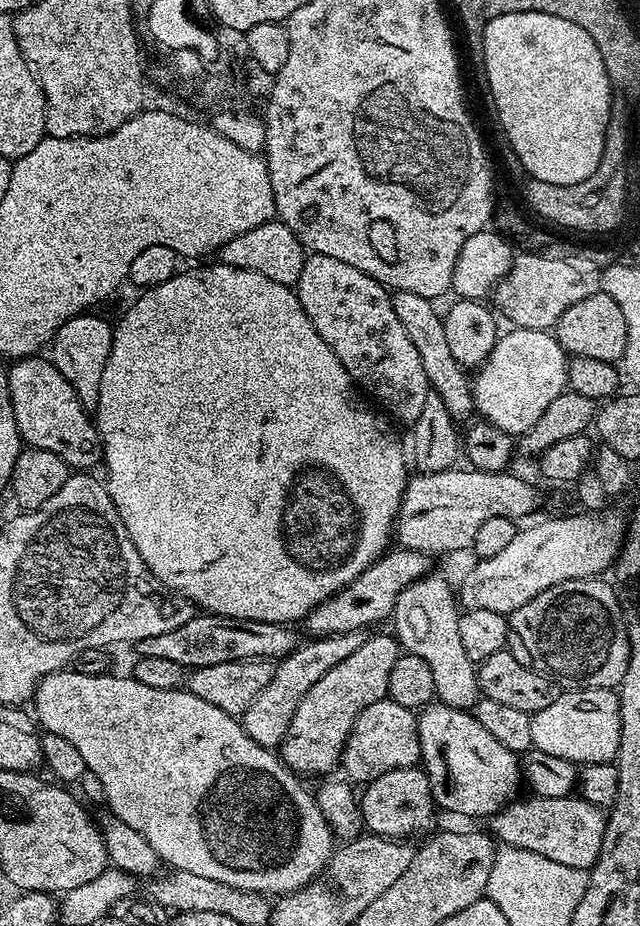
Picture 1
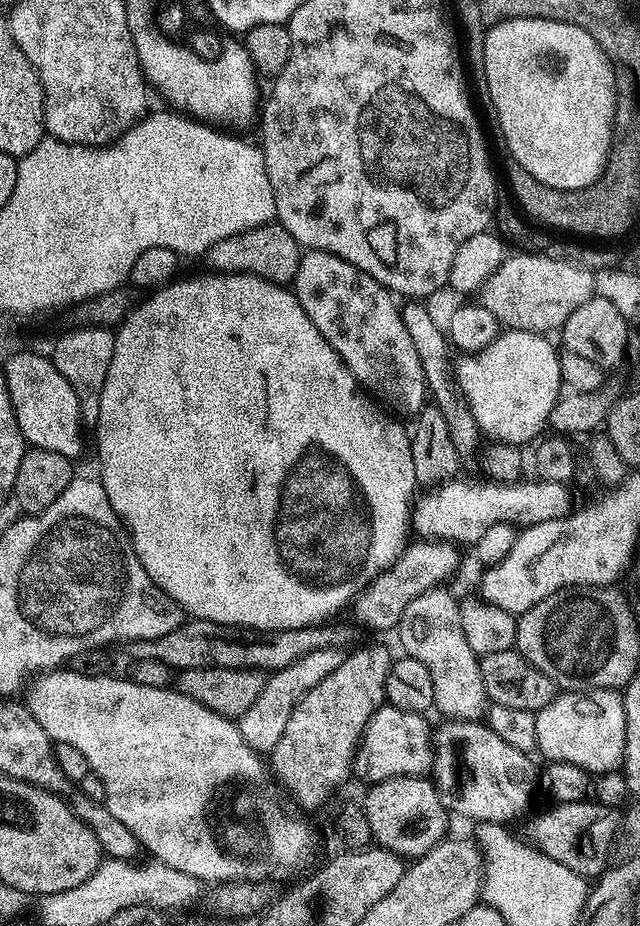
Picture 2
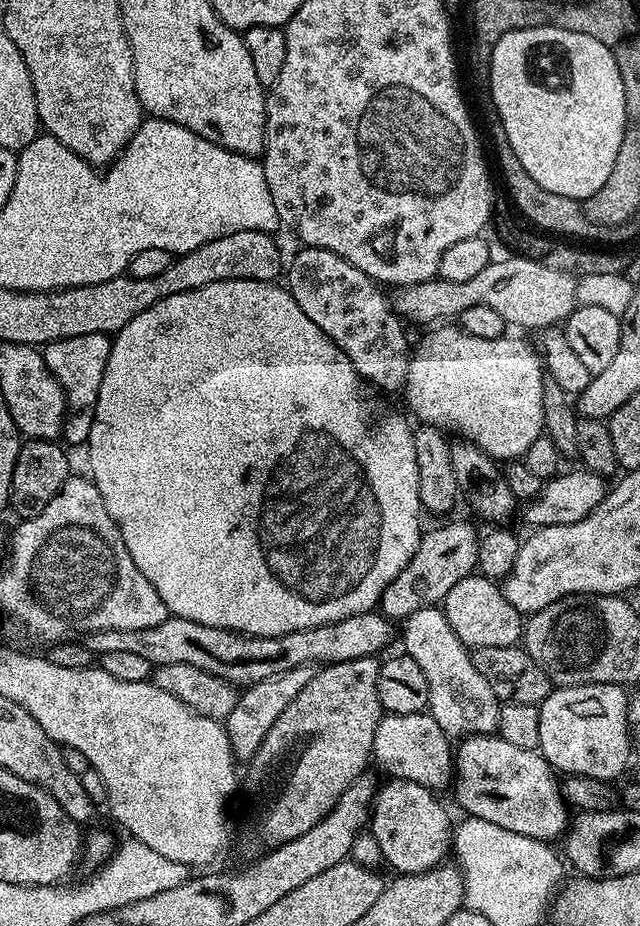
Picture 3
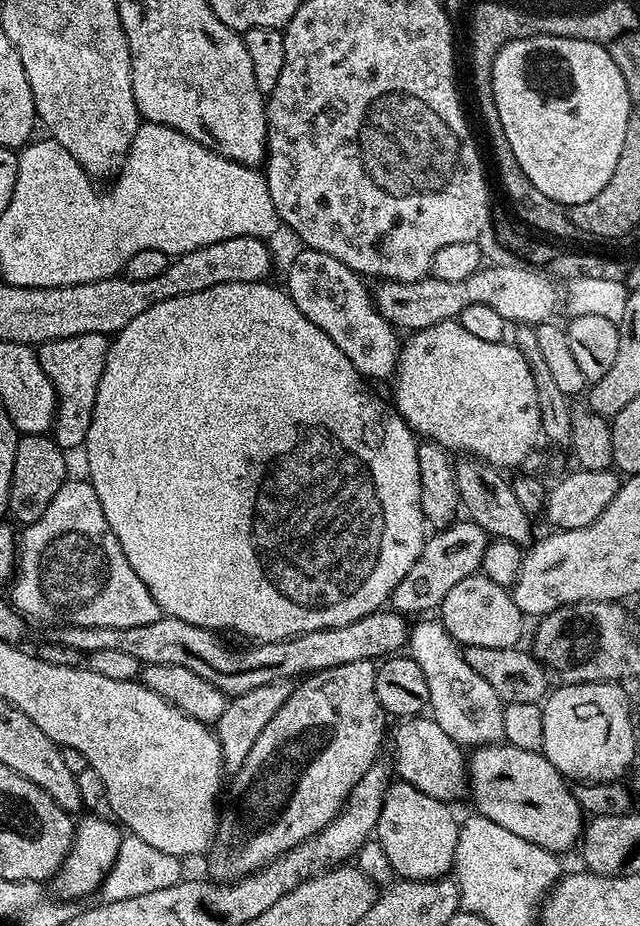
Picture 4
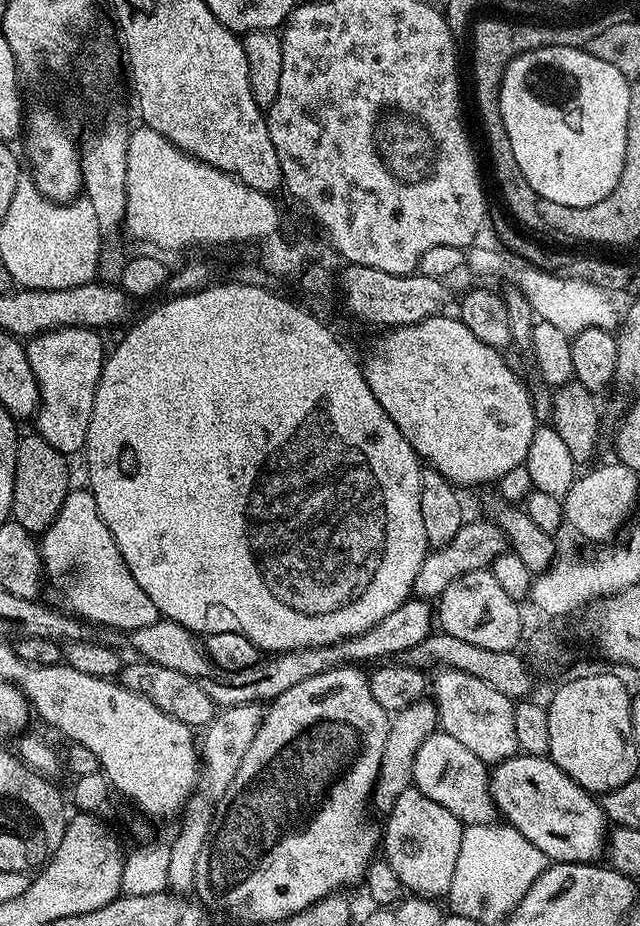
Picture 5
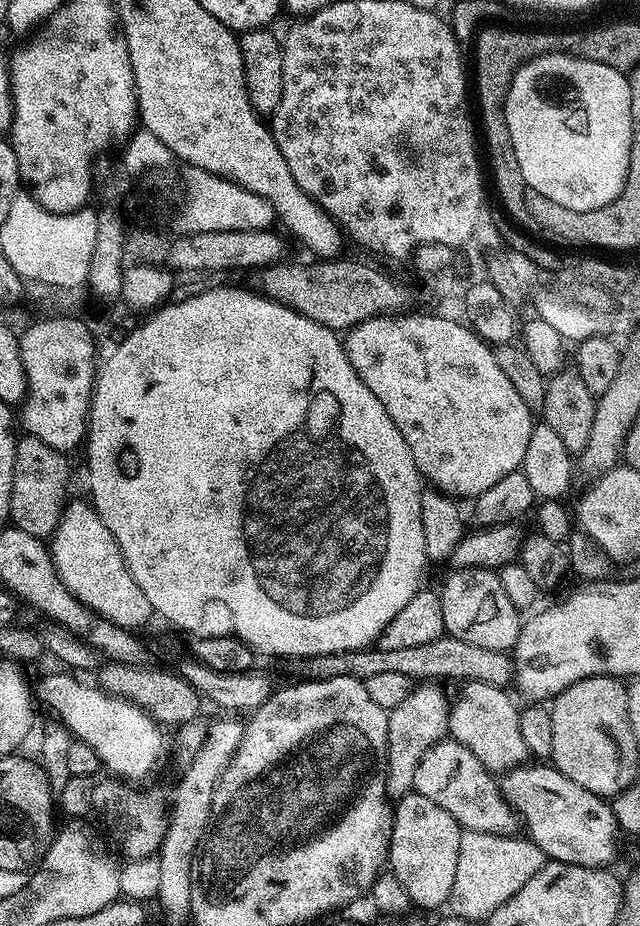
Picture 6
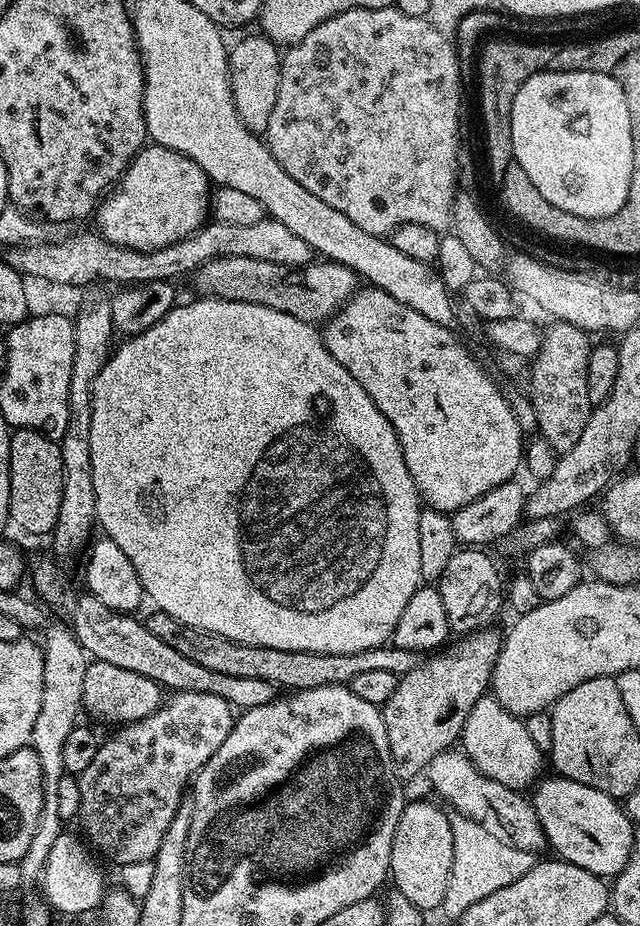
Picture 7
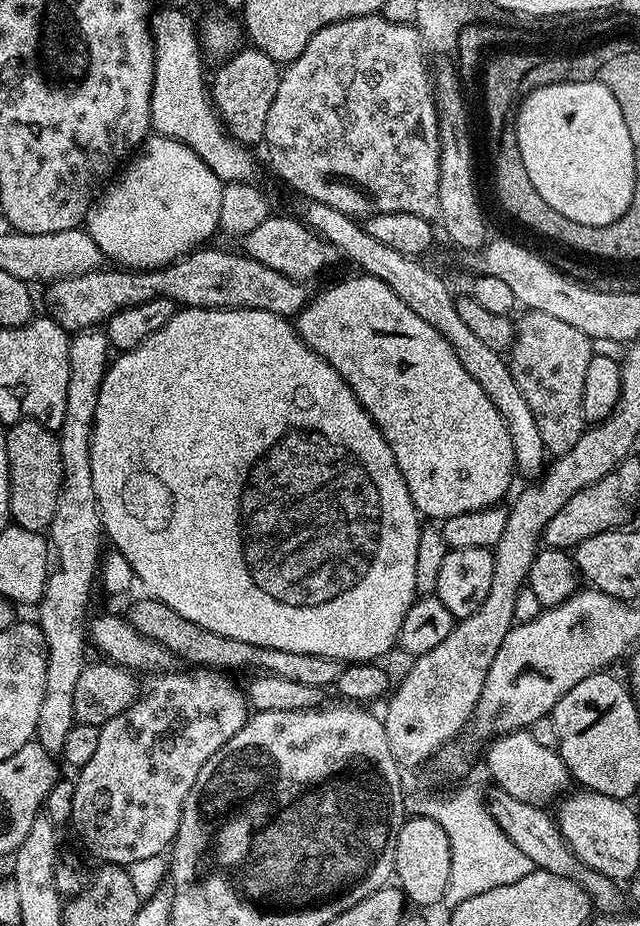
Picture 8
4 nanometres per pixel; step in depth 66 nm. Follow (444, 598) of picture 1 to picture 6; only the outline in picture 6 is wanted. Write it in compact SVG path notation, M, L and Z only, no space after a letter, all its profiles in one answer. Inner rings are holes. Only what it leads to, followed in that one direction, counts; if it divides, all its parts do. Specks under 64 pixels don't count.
M468 682L463 685L460 701L453 703L448 717L448 731L451 739L457 740L482 766L493 774L503 774L519 768L529 759L522 730L518 730L520 708L507 695L505 689L489 684Z

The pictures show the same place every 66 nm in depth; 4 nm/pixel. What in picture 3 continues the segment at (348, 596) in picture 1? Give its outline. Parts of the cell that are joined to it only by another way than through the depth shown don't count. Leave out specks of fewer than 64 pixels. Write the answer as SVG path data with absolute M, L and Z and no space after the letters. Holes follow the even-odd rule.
M444 524L441 528L432 528L423 533L420 545L410 558L410 562L386 586L380 598L379 611L393 622L403 622L419 608L431 608L439 605L450 594L450 586L462 582L462 578L473 575L477 571L478 532L468 524Z

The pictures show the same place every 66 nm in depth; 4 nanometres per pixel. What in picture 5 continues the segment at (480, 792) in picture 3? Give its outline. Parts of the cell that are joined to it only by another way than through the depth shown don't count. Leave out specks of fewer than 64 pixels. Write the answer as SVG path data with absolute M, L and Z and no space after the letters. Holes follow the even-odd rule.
M511 756L491 769L488 785L497 813L502 814L503 819L516 828L518 834L522 834L522 838L534 842L534 846L538 846L538 850L542 850L549 861L558 864L587 864L595 861L599 852L601 855L606 844L606 817L601 801L593 793L578 786L578 782L574 782L548 756Z

